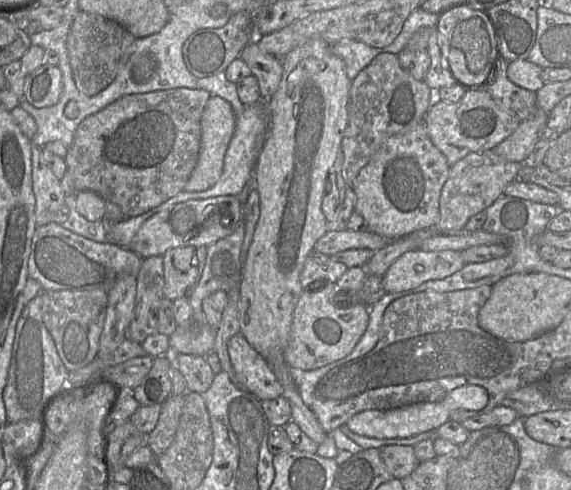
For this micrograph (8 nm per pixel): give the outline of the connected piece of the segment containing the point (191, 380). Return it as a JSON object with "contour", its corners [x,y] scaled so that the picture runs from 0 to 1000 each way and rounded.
{"contour":[[[312,722],[303,733],[326,776],[327,800],[356,802],[368,790],[377,763],[359,727]]]}

